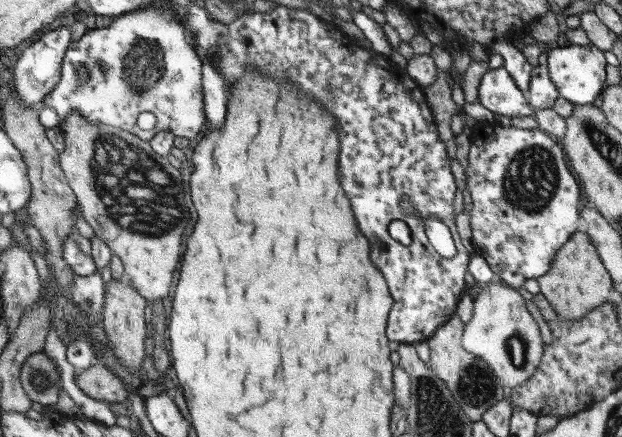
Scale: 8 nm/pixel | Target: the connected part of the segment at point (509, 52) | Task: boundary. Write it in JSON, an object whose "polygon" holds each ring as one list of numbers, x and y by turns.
{"polygon":[[494,39,488,48,489,53,500,54,503,58,504,67,512,78,514,85,526,94,530,84,531,66,524,59,520,51,516,49,514,42,504,42]]}

